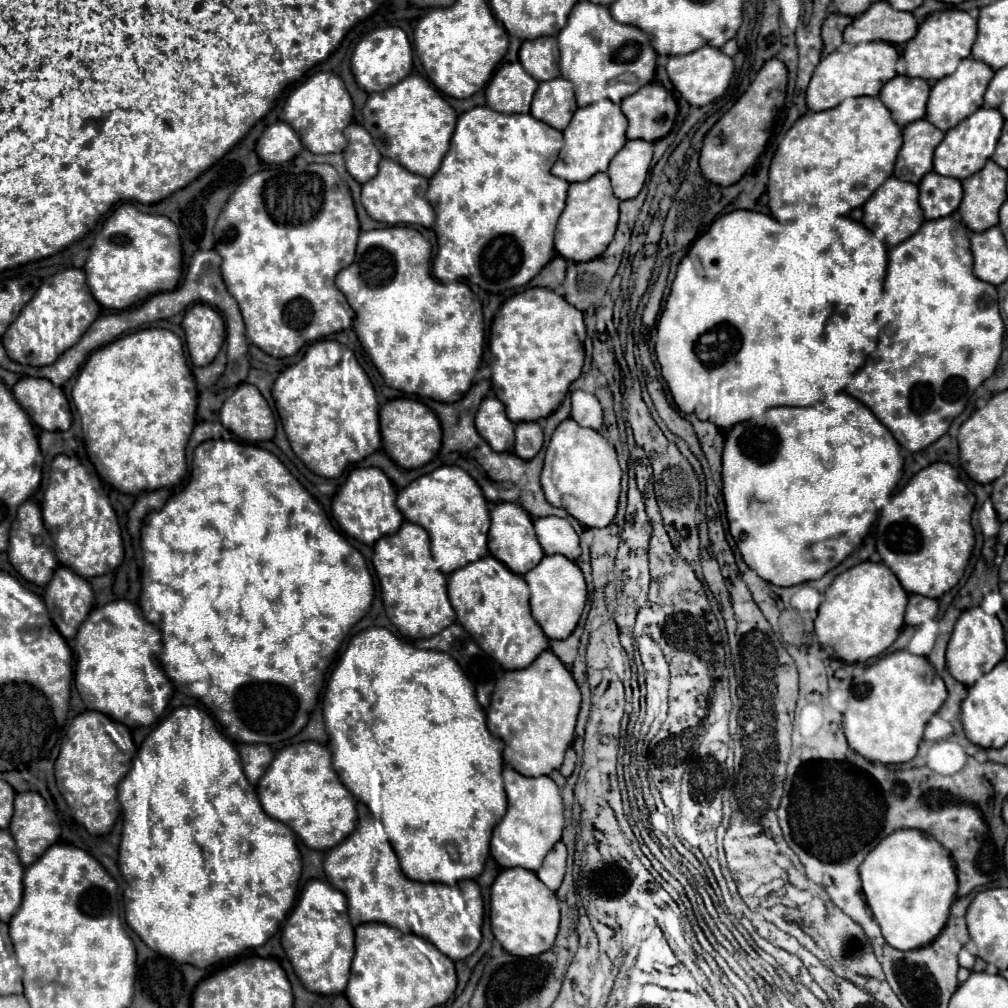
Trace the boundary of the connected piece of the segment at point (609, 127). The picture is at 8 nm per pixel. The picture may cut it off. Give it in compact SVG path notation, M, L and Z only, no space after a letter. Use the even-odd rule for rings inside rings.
M600 100L596 104L578 108L568 128L562 132L566 144L560 150L560 158L552 166L552 174L572 184L572 182L584 182L598 172L606 172L614 154L620 152L620 148L626 144L626 126L628 120L622 114L620 106L612 104L610 100Z

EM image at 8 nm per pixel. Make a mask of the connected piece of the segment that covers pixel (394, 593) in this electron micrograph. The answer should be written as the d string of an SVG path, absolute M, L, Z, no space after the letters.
M404 522L392 536L382 536L374 546L372 564L380 582L386 616L406 638L430 638L456 620L446 594L446 576L432 558L430 536L418 524Z

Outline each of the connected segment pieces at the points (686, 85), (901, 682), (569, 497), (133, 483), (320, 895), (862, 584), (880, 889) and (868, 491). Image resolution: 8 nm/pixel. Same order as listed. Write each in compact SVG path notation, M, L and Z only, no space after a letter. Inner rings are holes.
M702 46L696 52L682 54L682 56L672 56L668 60L668 76L674 84L674 88L680 92L680 96L690 104L690 106L706 106L718 96L726 92L730 86L732 74L734 74L734 62L730 56L726 56L720 48L712 46Z
M896 650L878 658L874 664L866 666L858 678L854 678L852 700L848 700L848 710L844 712L844 734L850 748L872 762L882 764L900 764L908 762L916 756L918 744L924 734L924 726L930 716L938 712L942 702L946 700L946 686L942 678L936 674L932 664L924 656L910 654L906 650Z
M566 418L552 434L546 448L544 468L542 468L542 490L546 500L564 508L580 524L588 528L604 528L612 522L618 506L622 468L616 458L616 450L592 428L578 426L572 418Z
M138 330L94 350L76 378L72 400L82 420L84 438L88 438L88 458L100 478L124 494L176 486L186 476L184 450L196 424L196 398L198 390L194 380L190 380L182 340L170 330Z
M310 880L284 922L282 948L292 962L300 982L318 994L342 994L350 976L354 956L354 928L346 912L346 896L324 880Z
M860 562L838 574L824 592L824 602L818 608L814 622L818 642L832 658L842 662L866 662L882 654L900 634L904 626L904 610L908 594L896 580L894 572L882 562Z
M896 830L886 836L860 864L860 878L882 936L898 950L920 948L940 934L958 888L950 852L920 830Z
M836 394L830 398L830 402L822 402L816 406L806 406L806 408L792 408L792 406L776 406L768 408L764 414L754 416L746 422L734 424L726 432L726 444L724 444L724 454L722 454L722 492L724 492L724 502L726 502L726 518L728 518L728 528L730 534L742 552L744 562L766 582L776 584L776 586L796 586L802 582L818 580L822 578L828 570L836 568L850 552L862 544L871 526L877 520L880 508L884 502L894 493L902 478L902 454L900 454L900 444L896 444L896 438L876 416L870 412L868 406L860 404L850 394Z

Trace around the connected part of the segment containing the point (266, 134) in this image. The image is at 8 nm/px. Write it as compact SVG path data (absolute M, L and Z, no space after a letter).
M276 122L268 126L256 142L256 154L266 164L282 164L298 156L302 150L300 138L288 122Z

